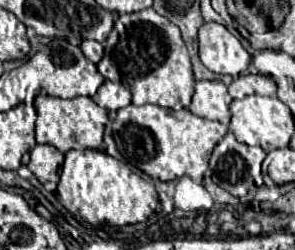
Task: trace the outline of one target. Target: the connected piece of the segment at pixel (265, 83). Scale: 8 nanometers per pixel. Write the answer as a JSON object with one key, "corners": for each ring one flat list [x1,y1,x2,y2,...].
{"corners":[[263,74,239,76,229,86,231,98,245,98,249,94,267,94,267,96,271,96,275,92,277,92,277,84,273,82,273,78,263,76]]}

